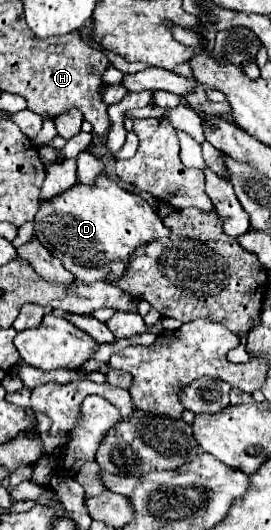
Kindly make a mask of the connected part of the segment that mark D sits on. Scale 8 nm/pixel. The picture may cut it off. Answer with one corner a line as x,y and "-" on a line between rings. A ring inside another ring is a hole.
102,176
102,180
96,180
92,186
76,184
70,192
66,192
66,196
42,202
34,218
34,226
34,234
40,244
50,248
68,272
86,284
116,284
126,272
136,248
146,246
156,238
170,236
170,228
162,224
162,218
146,200
120,188
108,176

